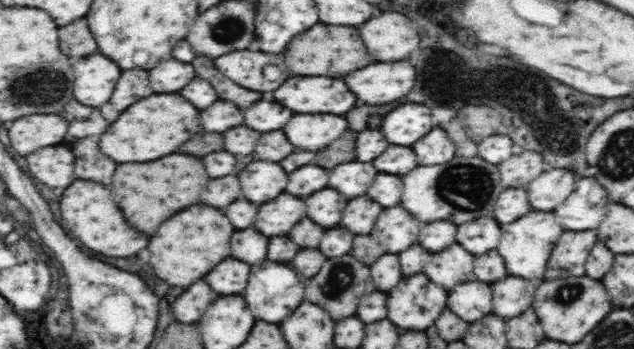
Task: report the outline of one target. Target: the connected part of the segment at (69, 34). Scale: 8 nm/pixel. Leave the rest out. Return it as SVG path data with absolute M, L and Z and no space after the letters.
M76 19L60 29L60 49L68 57L84 57L96 53L96 41L88 29L86 19Z

